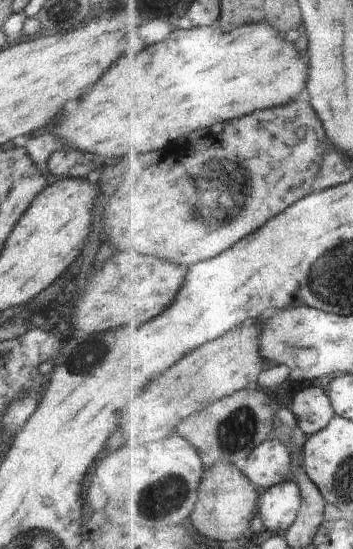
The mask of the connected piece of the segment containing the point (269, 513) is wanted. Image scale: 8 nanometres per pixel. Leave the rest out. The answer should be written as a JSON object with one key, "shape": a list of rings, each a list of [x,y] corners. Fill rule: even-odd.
{"shape":[[[290,478],[264,492],[258,515],[270,530],[285,533],[298,521],[302,505],[304,489]]]}

